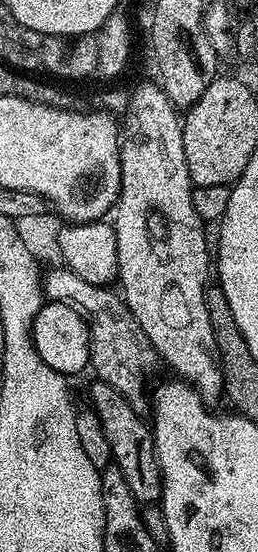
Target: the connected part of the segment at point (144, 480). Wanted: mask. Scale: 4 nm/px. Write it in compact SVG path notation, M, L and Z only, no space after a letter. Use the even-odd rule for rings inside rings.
M95 380L90 389L89 408L100 419L104 427L104 435L108 435L108 447L113 464L124 475L128 483L128 491L139 503L154 503L162 496L162 476L158 465L158 456L154 450L154 434L151 426L141 421L139 410L132 408L130 400L116 387L107 385L105 381Z

